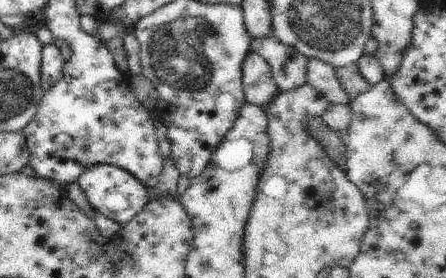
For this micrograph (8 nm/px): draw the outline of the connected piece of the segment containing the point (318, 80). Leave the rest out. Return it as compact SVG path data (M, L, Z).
M308 59L306 67L306 83L315 87L323 99L330 104L349 104L351 101L337 79L335 68L319 59Z

